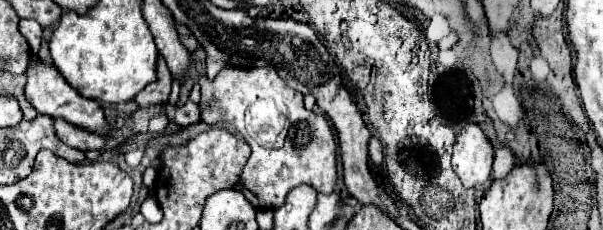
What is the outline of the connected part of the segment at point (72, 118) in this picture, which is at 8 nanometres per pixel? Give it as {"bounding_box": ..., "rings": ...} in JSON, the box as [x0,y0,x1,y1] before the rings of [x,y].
{"bounding_box":[24,55,108,135],"rings":[[[36,55],[30,57],[30,65],[26,69],[26,85],[24,85],[24,97],[26,101],[30,101],[38,113],[42,115],[50,115],[50,117],[62,117],[68,123],[74,123],[76,127],[82,127],[86,131],[104,135],[108,133],[108,123],[104,121],[104,111],[100,107],[98,101],[94,99],[86,99],[82,95],[78,95],[62,77],[62,73],[46,63],[42,63]]]}

